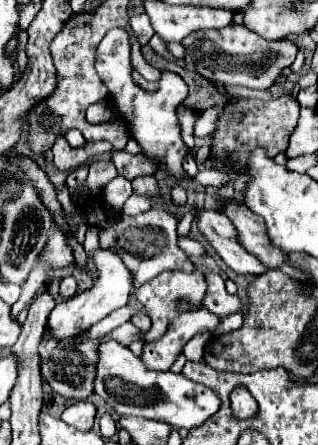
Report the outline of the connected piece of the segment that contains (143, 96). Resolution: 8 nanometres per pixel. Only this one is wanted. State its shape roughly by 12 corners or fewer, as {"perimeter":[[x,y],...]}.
{"perimeter":[[110,30],[96,70],[144,156],[182,180],[176,108],[188,94],[162,72],[156,92],[132,80],[130,36]]}

